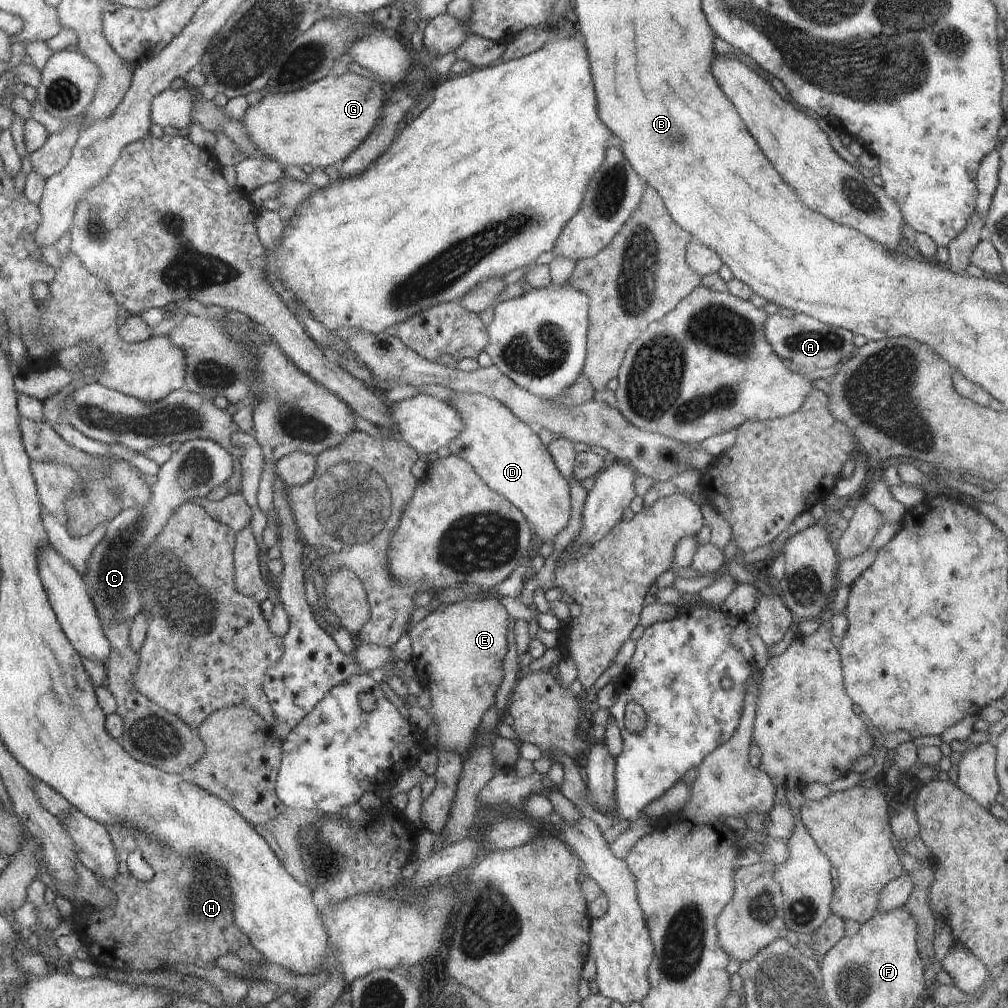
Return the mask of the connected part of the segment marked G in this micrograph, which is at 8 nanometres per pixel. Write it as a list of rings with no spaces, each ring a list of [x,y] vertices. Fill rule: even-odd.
[[[352,72],[343,76],[331,73],[321,80],[288,94],[266,94],[258,104],[249,105],[246,108],[246,114],[241,120],[256,150],[260,150],[269,158],[274,158],[274,161],[282,164],[284,168],[287,166],[302,168],[306,164],[311,164],[315,169],[324,170],[328,166],[339,165],[358,146],[362,146],[364,138],[368,138],[378,126],[385,100],[384,90],[378,80],[370,80]]]

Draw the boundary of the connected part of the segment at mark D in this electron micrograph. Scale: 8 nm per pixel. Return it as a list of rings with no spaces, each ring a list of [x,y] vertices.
[[[456,393],[448,400],[448,404],[458,412],[464,424],[464,430],[458,434],[457,438],[454,438],[454,442],[448,444],[448,450],[453,456],[466,460],[478,472],[478,476],[486,482],[486,486],[490,486],[494,492],[498,492],[514,504],[529,521],[536,536],[539,536],[544,543],[554,543],[557,535],[567,527],[571,518],[570,484],[564,479],[558,466],[554,464],[554,458],[550,456],[548,448],[542,444],[536,429],[518,420],[506,406],[484,394]]]

